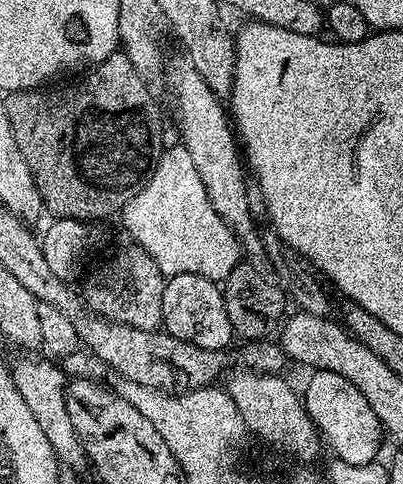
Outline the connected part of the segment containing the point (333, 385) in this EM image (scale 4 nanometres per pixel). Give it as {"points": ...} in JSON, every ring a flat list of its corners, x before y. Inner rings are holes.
{"points":[[315,371,312,376,307,388,301,391,301,398,303,408,325,447,336,455,334,458,340,463,361,466,376,462,381,436,379,418,373,409,369,409,369,401,361,397,361,389,357,389,357,385,349,385,349,381,345,381,345,377,337,377,337,373]]}

